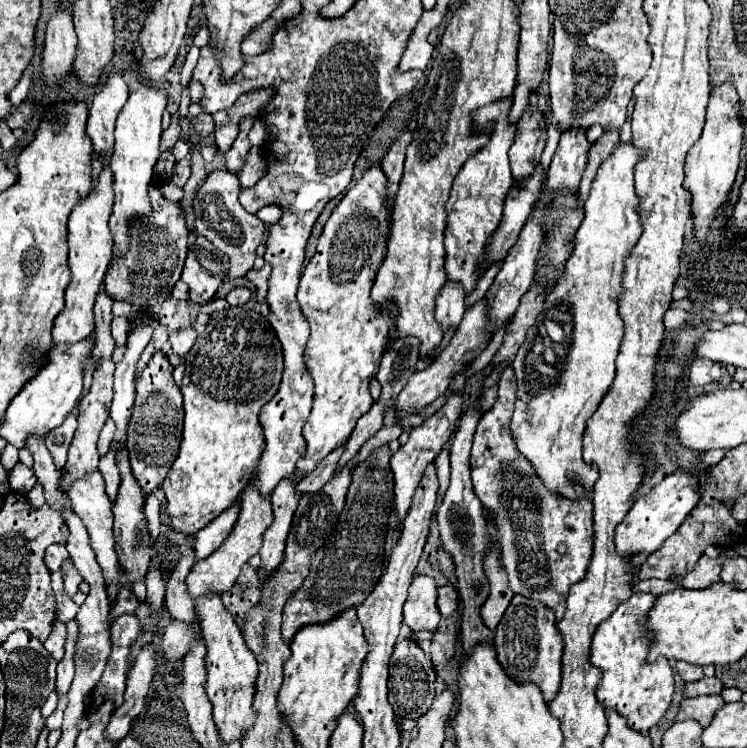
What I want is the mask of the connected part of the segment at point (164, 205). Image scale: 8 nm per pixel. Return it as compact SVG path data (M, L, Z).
M159 181L149 185L149 197L153 203L153 215L139 217L131 229L131 249L125 257L115 259L105 275L105 291L113 299L127 299L135 307L159 307L171 293L173 285L181 277L181 269L187 257L187 223L181 217L179 203L167 201L159 193Z

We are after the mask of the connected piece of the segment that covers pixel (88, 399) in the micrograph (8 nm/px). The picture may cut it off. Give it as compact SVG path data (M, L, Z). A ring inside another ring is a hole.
M103 359L101 365L93 373L93 385L91 385L89 393L79 399L79 405L77 405L79 427L77 427L75 437L71 441L67 463L65 463L63 471L61 471L61 491L63 491L63 495L69 493L69 483L73 483L73 481L89 475L89 471L97 469L97 459L99 459L97 439L99 439L101 427L109 419L109 403L113 399L113 371L115 371L115 363L111 359Z

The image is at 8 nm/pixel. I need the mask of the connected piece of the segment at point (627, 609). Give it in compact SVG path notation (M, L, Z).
M633 593L629 601L621 603L611 617L607 617L595 631L591 643L591 663L603 671L603 679L597 687L597 699L605 709L617 711L627 719L627 725L635 731L649 731L661 721L669 709L675 693L675 671L664 657L647 663L653 635L647 631L647 611L657 601L653 593Z

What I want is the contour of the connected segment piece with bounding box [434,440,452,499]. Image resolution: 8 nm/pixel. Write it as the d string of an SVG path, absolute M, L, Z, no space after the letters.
M449 440L445 448L435 459L435 465L437 467L437 476L439 479L438 495L443 499L450 484L450 448L451 440Z

